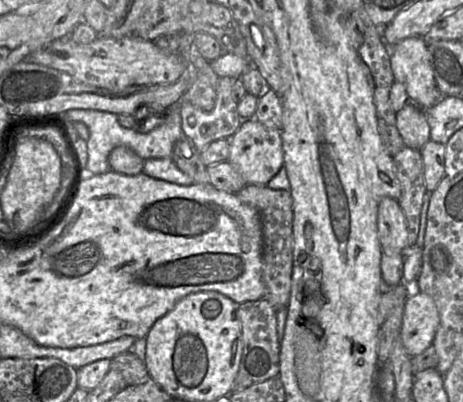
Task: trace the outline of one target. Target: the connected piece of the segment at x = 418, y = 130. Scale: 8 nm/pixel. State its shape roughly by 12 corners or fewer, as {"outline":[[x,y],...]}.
{"outline":[[411,102],[396,113],[406,146],[430,139],[425,111]]}

